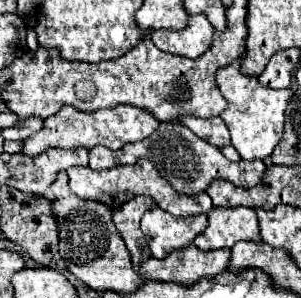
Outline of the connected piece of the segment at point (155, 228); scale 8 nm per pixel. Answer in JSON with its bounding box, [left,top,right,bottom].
[141,206,205,258]

